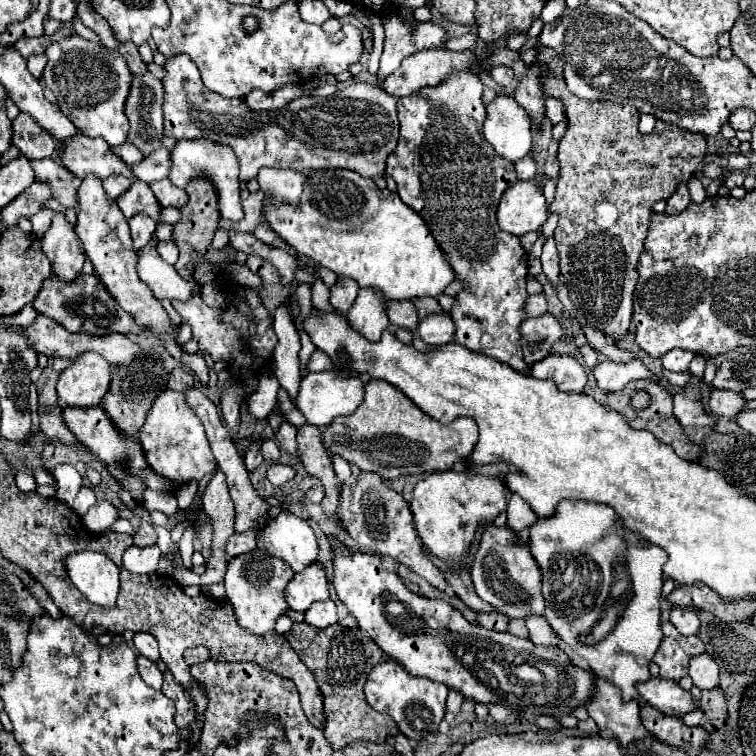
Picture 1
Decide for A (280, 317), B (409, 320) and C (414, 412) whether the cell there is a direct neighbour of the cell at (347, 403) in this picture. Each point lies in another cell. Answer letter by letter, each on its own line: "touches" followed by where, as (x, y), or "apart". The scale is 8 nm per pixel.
A: touches (297, 390)
B: apart
C: touches (350, 413)

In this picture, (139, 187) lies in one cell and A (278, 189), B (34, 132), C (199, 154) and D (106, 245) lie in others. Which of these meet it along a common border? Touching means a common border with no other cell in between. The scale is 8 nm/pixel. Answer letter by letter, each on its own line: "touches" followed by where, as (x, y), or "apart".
A: apart
B: apart
C: apart
D: touches (120, 210)

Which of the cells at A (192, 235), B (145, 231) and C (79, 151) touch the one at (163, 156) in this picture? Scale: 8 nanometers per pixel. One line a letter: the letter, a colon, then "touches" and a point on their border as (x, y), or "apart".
A: apart
B: apart
C: touches (132, 173)

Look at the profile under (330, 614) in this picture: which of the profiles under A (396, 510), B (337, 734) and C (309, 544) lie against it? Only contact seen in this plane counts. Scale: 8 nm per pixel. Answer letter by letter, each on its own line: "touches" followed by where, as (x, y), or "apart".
A: apart
B: touches (318, 627)
C: apart

